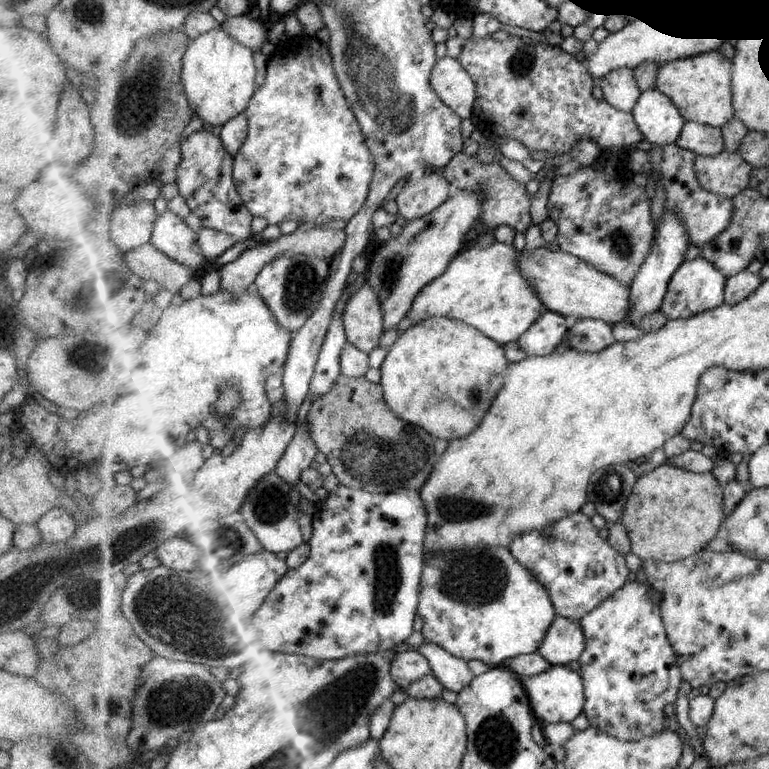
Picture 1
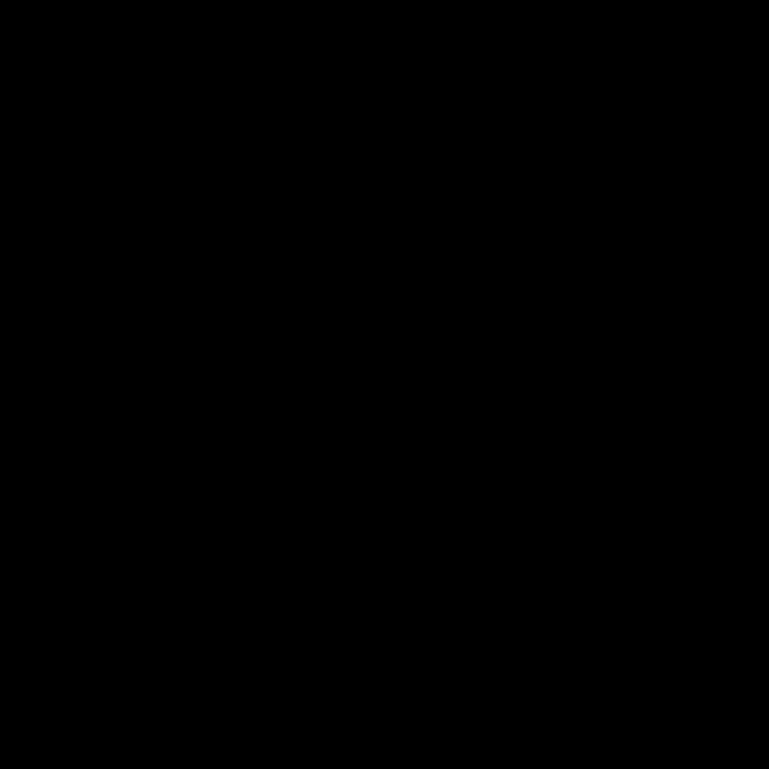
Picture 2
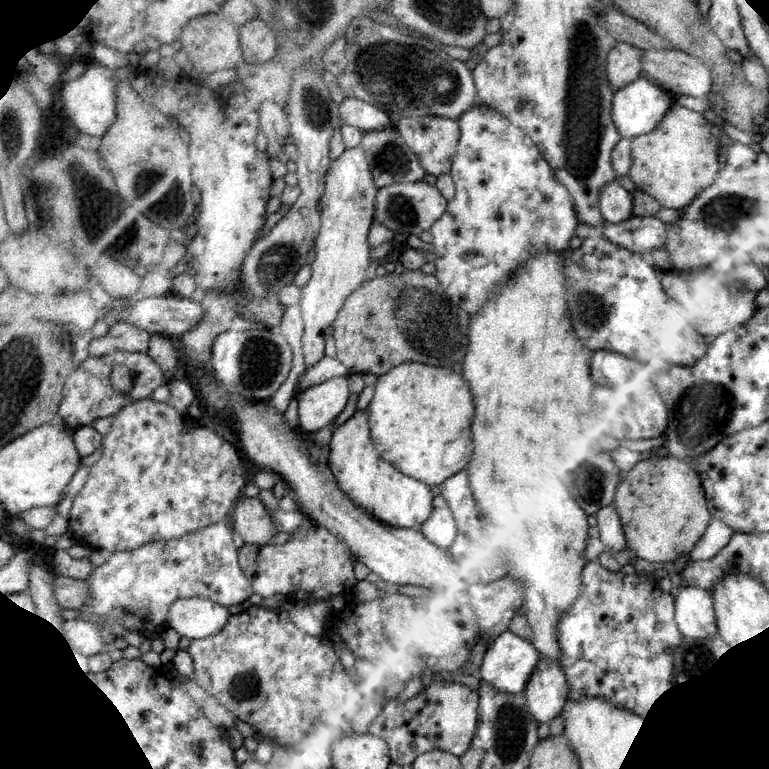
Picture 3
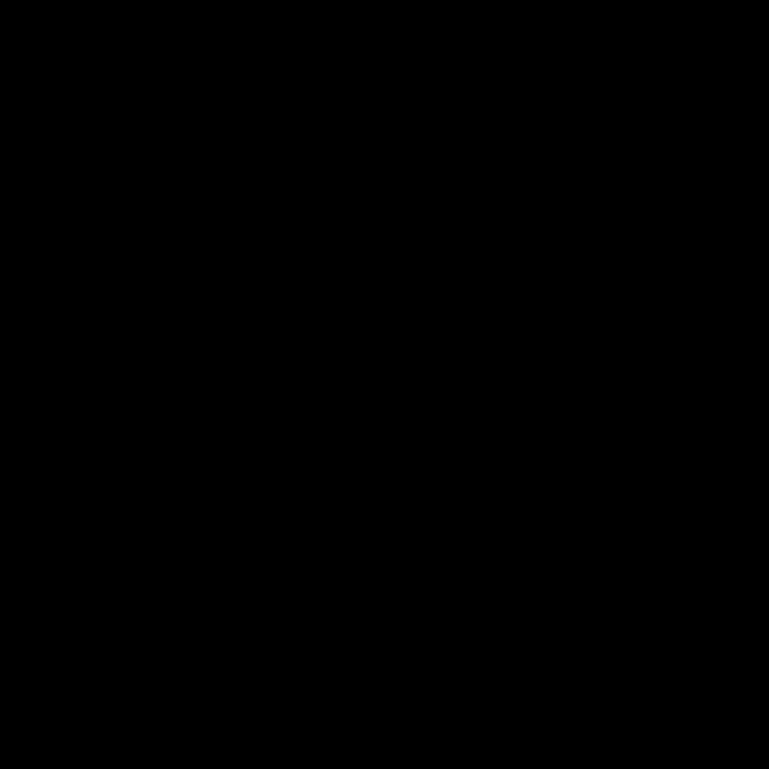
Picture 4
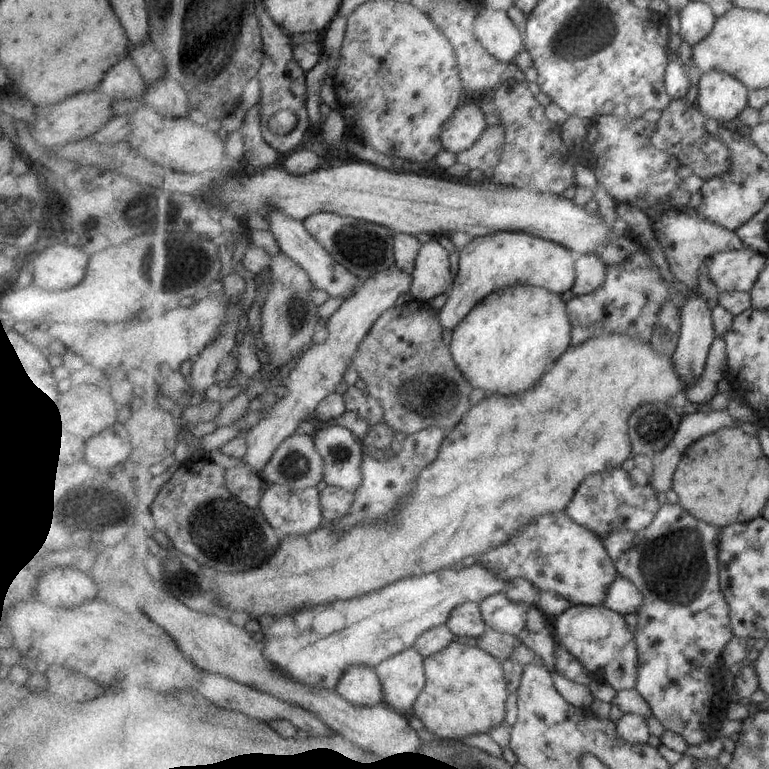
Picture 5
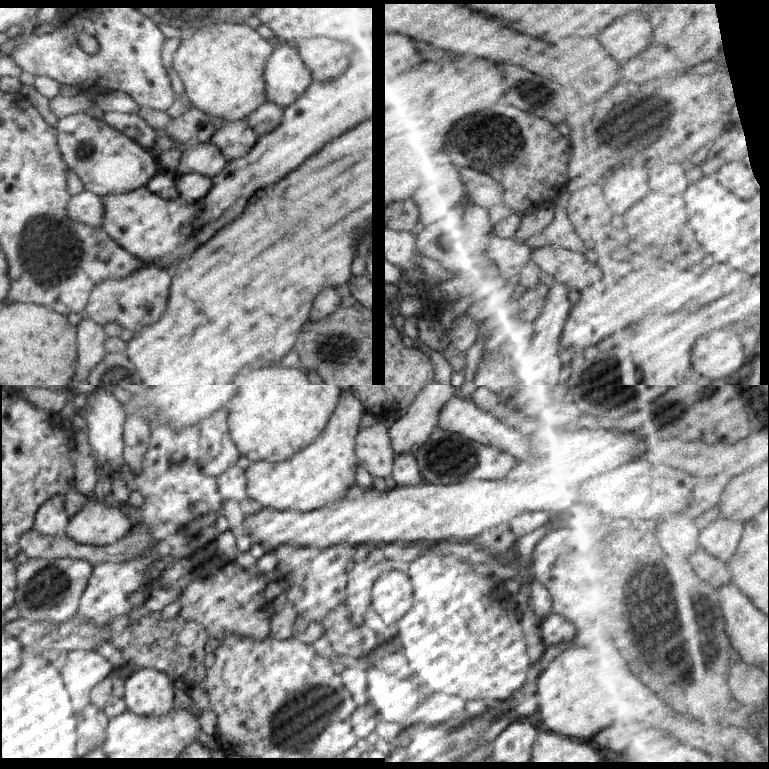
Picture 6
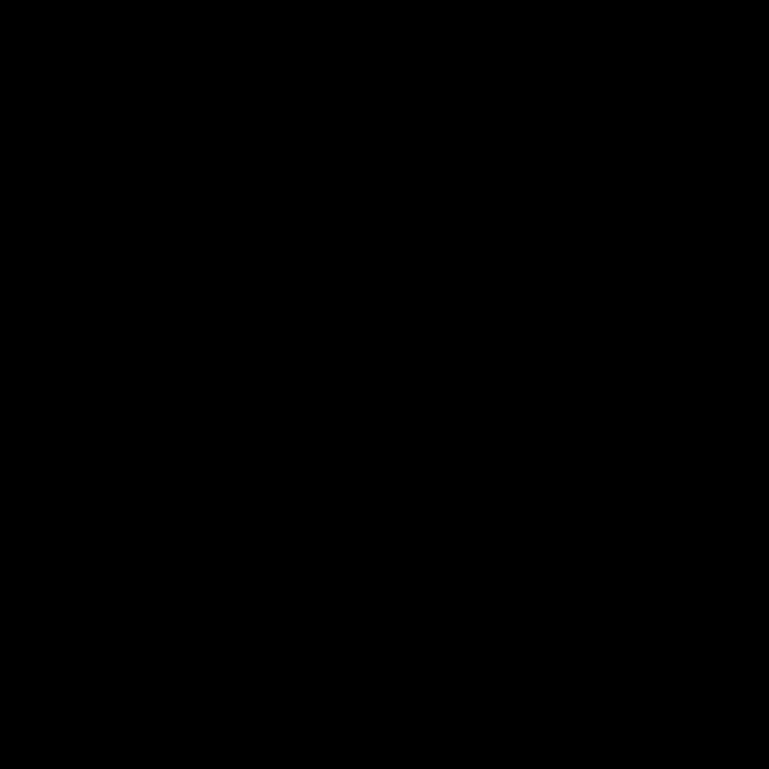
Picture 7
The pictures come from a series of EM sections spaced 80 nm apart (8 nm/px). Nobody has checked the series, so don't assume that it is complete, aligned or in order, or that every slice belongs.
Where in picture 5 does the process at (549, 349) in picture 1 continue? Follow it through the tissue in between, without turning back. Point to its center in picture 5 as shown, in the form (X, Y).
(593, 272)

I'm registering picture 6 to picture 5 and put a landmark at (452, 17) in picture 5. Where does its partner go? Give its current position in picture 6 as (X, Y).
(427, 700)

